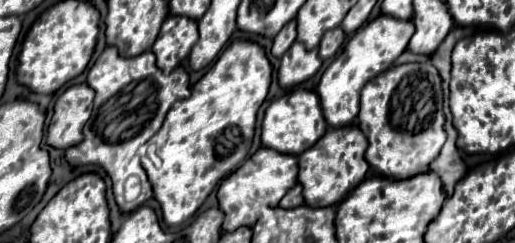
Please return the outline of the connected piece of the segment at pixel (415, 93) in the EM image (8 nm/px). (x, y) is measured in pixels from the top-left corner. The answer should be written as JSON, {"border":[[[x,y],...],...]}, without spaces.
{"border":[[[406,63],[390,67],[388,71],[370,79],[360,95],[360,113],[358,125],[368,139],[366,161],[372,169],[392,179],[408,179],[418,173],[426,173],[428,165],[438,157],[444,141],[444,111],[442,111],[442,89],[436,81],[436,67],[432,63]]]}

